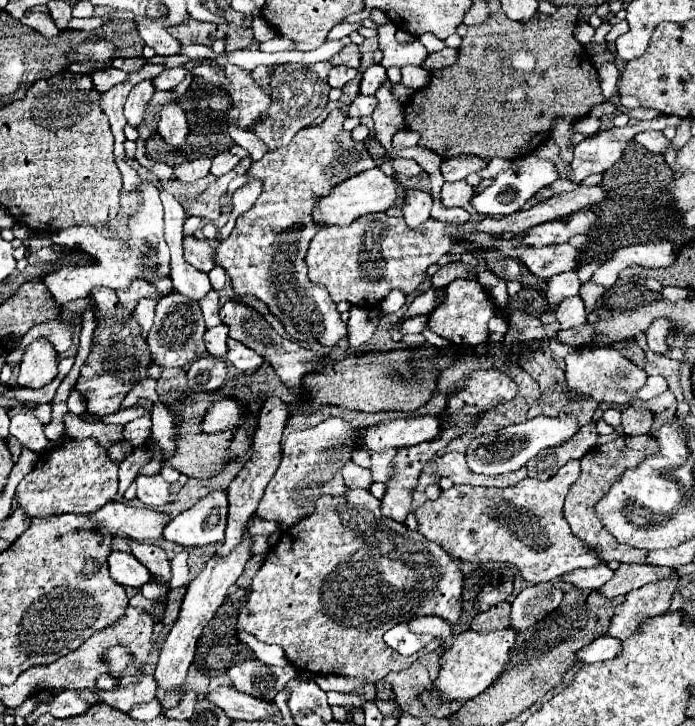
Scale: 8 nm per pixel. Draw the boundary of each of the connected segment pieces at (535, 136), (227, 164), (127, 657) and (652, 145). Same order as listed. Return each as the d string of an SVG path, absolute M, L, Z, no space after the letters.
M559 7L555 15L537 13L529 23L521 25L499 11L485 25L469 27L455 65L433 71L429 85L415 91L413 99L405 105L405 127L421 133L419 145L435 151L443 159L455 155L517 159L531 153L551 135L551 127L559 117L583 119L595 105L605 101L591 57L585 57L585 47L573 37L577 15L577 7Z
M225 151L225 153L219 153L217 157L213 157L211 175L213 175L213 177L221 177L221 175L229 173L229 171L231 171L231 169L233 169L237 163L239 163L239 157L231 155L229 151Z
M115 645L115 647L111 647L107 653L105 653L105 661L107 661L107 667L109 667L109 675L113 677L113 679L121 679L121 675L123 675L123 671L129 667L129 665L133 665L133 653L127 649L127 647L121 647L121 645Z
M641 131L635 135L635 141L653 153L661 153L671 145L671 141L665 139L661 131Z

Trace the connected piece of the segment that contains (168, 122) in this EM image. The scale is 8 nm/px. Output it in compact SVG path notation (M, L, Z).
M171 103L171 105L165 105L161 111L159 111L161 119L159 119L159 125L157 125L157 131L159 135L169 143L169 145L175 145L179 147L181 143L185 143L187 139L187 133L189 133L189 125L187 125L187 117L185 117L185 111Z

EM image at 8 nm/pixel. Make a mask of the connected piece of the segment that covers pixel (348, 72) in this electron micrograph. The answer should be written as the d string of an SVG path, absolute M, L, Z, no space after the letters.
M333 67L333 69L329 71L327 83L329 83L331 87L341 89L341 87L343 87L347 81L351 81L355 75L357 75L357 69L351 69L351 67Z

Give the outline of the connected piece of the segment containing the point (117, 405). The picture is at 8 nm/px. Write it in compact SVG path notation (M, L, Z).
M109 289L93 291L93 297L99 309L99 317L93 333L91 353L85 365L81 367L75 389L83 395L87 411L95 415L107 415L119 411L129 389L149 377L147 369L153 363L153 357L147 341L141 337L141 327L137 325L133 313L130 314L118 305L119 300L115 291Z

